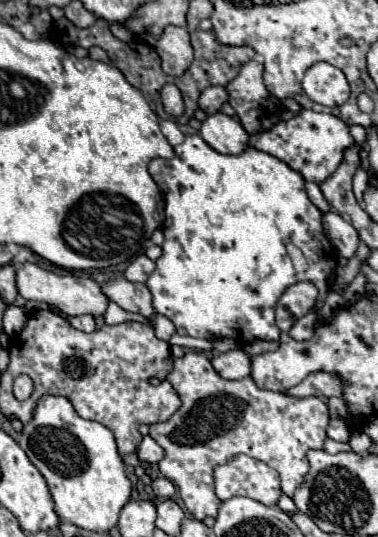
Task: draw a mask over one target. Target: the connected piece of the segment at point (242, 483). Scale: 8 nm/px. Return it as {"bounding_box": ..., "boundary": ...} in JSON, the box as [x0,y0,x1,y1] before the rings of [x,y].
{"bounding_box":[215,455,281,505],"boundary":[[[237,455],[229,463],[215,467],[215,493],[221,501],[241,495],[241,497],[255,499],[263,505],[277,505],[277,501],[281,497],[279,473],[259,459],[253,459],[249,455]]]}

